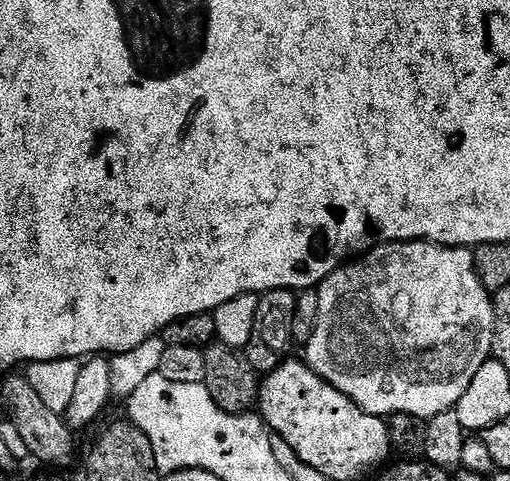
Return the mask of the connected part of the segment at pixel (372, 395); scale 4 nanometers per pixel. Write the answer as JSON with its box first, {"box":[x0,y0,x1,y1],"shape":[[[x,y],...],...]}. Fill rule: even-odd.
{"box":[304,240,494,422],"shape":[[[401,240],[395,244],[378,244],[369,252],[337,268],[327,280],[318,285],[317,292],[319,313],[316,314],[311,338],[304,345],[304,359],[320,378],[324,378],[336,390],[340,390],[340,394],[352,398],[356,406],[373,416],[389,418],[396,412],[403,412],[425,422],[431,416],[457,409],[464,390],[468,390],[472,378],[476,378],[476,370],[480,370],[480,366],[484,366],[484,362],[491,359],[494,351],[494,301],[476,274],[474,254],[469,248],[445,248],[442,244],[429,244],[426,240]]]}

